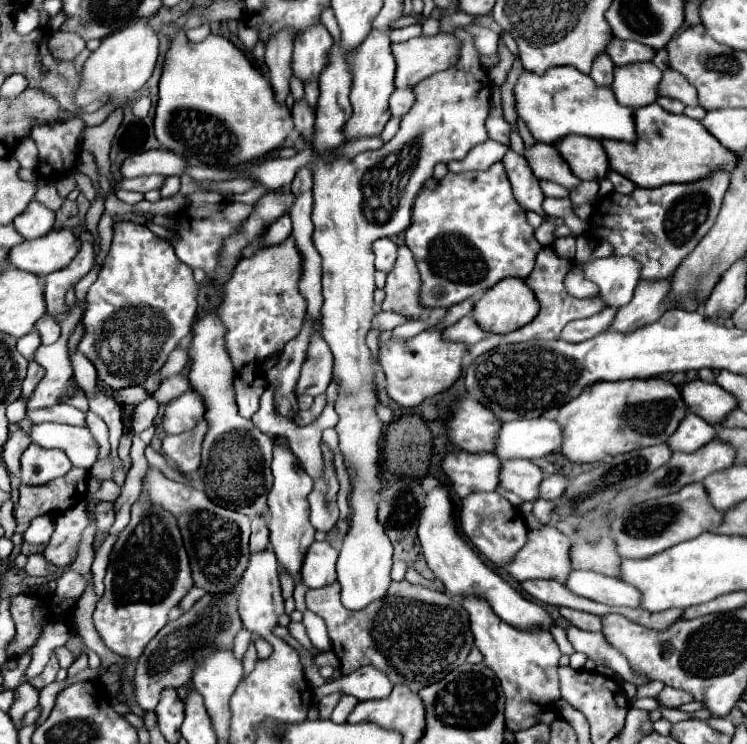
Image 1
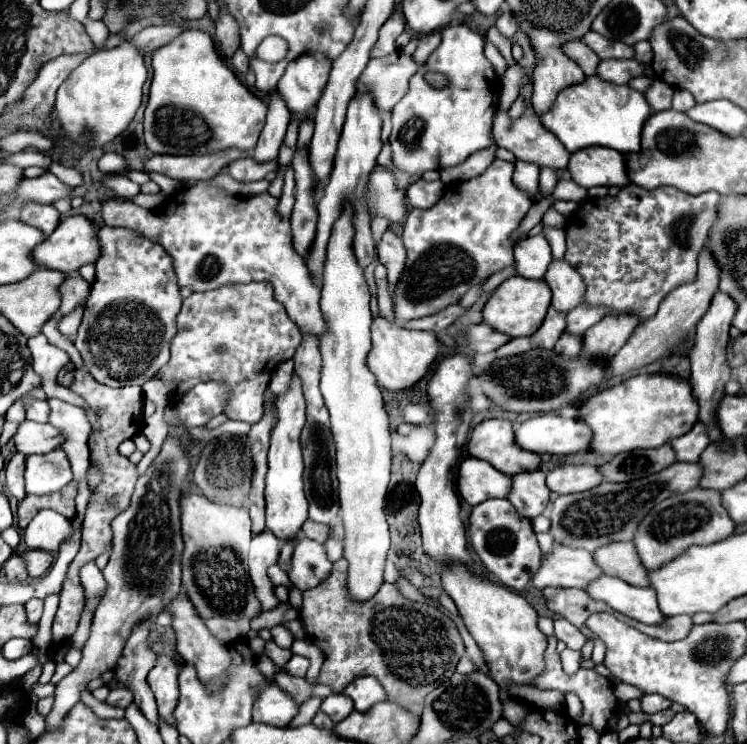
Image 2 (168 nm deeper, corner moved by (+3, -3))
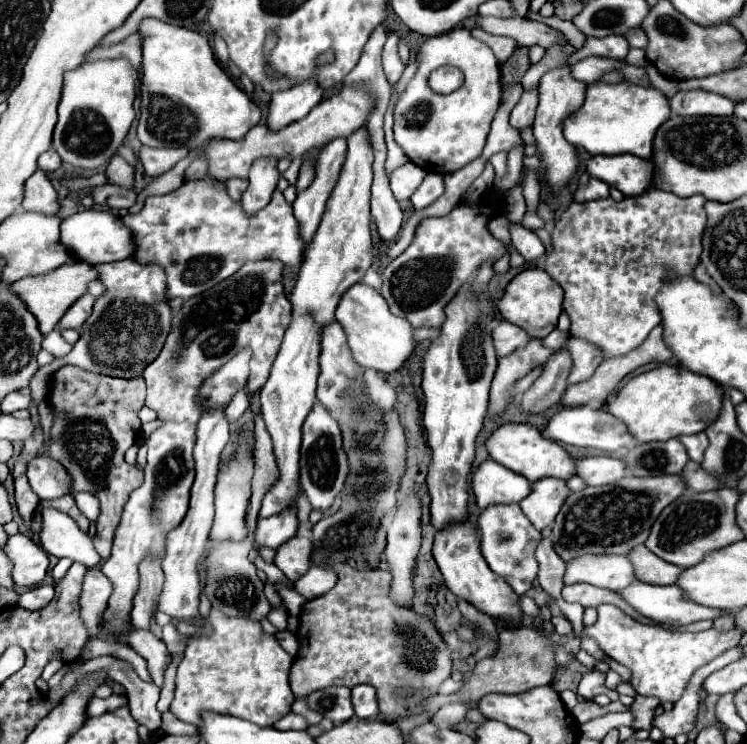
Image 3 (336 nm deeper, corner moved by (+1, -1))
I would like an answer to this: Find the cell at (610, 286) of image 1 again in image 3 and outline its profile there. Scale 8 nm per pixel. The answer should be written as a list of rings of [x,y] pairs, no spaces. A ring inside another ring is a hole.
[[[555,329],[551,335],[547,335],[545,339],[543,339],[543,345],[547,345],[549,349],[553,349],[553,351],[557,351],[567,339],[569,339],[571,335],[569,333],[563,333],[563,331],[559,331],[559,329]]]

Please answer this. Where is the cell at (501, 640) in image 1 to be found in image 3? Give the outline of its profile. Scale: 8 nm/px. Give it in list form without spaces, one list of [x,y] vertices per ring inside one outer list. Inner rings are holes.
[[[469,523],[451,525],[451,529],[437,531],[435,543],[433,543],[433,557],[435,557],[435,561],[437,561],[437,565],[439,565],[441,573],[443,573],[447,589],[453,595],[463,597],[477,611],[501,621],[503,625],[507,625],[511,629],[521,627],[523,611],[519,607],[519,597],[503,581],[503,577],[499,577],[497,573],[493,573],[489,569],[487,561],[481,555],[481,549],[479,549],[479,535]]]

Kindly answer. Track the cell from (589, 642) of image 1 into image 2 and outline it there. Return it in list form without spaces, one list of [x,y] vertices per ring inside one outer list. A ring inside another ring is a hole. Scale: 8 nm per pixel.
[[[555,619],[555,637],[575,651],[581,651],[581,647],[585,645],[585,635],[567,619]]]

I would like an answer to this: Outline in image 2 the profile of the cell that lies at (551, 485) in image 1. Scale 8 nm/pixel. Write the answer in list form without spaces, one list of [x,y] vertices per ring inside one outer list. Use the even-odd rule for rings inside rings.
[[[583,463],[583,465],[557,465],[547,471],[547,485],[551,491],[559,495],[589,491],[603,481],[603,473],[599,467]]]

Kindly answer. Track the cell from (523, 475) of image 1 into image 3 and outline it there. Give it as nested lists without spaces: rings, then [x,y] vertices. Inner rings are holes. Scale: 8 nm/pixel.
[[[539,479],[531,483],[531,493],[519,503],[527,519],[541,531],[543,527],[553,525],[569,489],[563,479]]]

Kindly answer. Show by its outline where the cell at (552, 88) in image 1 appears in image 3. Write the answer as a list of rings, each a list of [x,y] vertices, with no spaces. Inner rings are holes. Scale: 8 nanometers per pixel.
[[[593,83],[587,87],[585,103],[579,111],[565,119],[565,139],[585,149],[591,155],[619,155],[631,153],[641,159],[651,157],[651,145],[655,131],[671,115],[667,97],[655,87],[639,87],[633,83]]]

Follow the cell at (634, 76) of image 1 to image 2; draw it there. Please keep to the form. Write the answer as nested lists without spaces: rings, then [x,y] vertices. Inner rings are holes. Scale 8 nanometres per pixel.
[[[603,59],[597,65],[597,77],[611,81],[611,83],[617,83],[617,85],[627,85],[629,79],[633,79],[637,75],[647,75],[647,73],[641,67],[641,63],[635,59],[627,59],[627,61]]]

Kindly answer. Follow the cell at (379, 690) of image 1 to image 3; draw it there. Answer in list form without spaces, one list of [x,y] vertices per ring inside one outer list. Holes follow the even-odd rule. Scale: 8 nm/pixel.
[[[357,685],[353,691],[353,707],[355,707],[355,715],[359,719],[369,719],[375,717],[379,713],[377,709],[377,693],[375,687],[371,685]]]

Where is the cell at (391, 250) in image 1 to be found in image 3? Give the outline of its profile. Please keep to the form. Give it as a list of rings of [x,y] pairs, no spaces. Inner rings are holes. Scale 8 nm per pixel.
[[[365,127],[351,133],[347,137],[347,157],[339,175],[337,185],[327,199],[323,219],[305,247],[305,259],[299,271],[299,279],[295,289],[291,291],[289,301],[293,303],[293,321],[285,333],[279,355],[273,363],[271,375],[263,385],[261,399],[261,415],[265,427],[273,441],[273,455],[279,469],[279,481],[269,489],[263,499],[261,515],[281,513],[287,507],[297,505],[297,497],[301,495],[299,487],[299,447],[301,447],[301,425],[315,403],[315,387],[319,375],[319,339],[321,327],[331,321],[335,315],[335,307],[343,293],[361,281],[365,271],[371,265],[371,213],[369,213],[369,195],[371,195],[371,179],[373,179],[373,149],[369,143],[369,133]]]

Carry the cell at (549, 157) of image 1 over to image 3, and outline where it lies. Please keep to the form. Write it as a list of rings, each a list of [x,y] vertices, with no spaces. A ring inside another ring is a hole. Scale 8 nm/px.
[[[537,89],[533,91],[523,91],[521,101],[515,105],[515,109],[511,111],[511,125],[521,131],[531,127],[531,121],[535,117],[535,109],[537,109]]]

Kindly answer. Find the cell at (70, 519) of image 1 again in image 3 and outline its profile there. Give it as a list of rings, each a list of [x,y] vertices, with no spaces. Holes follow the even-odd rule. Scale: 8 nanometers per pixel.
[[[17,533],[9,537],[5,549],[7,557],[11,557],[15,569],[13,569],[13,581],[17,585],[37,585],[45,579],[49,557],[47,553],[35,545],[29,537]]]

